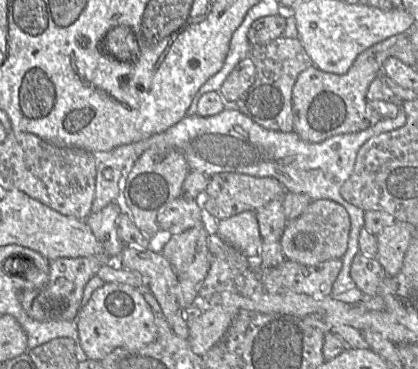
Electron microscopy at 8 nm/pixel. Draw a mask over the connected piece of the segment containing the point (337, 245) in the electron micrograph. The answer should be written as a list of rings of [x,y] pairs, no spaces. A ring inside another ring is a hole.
[[[330,199],[313,200],[298,218],[287,220],[279,241],[286,259],[314,266],[343,258],[348,248],[350,226],[350,216],[342,205]]]

